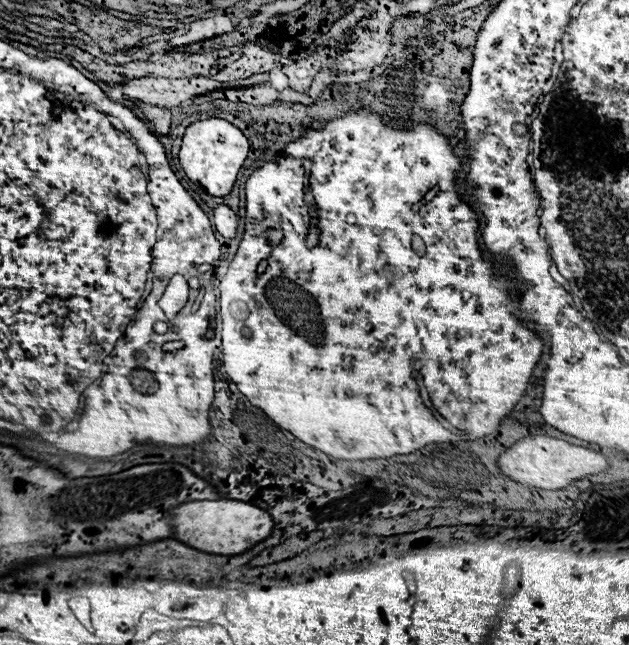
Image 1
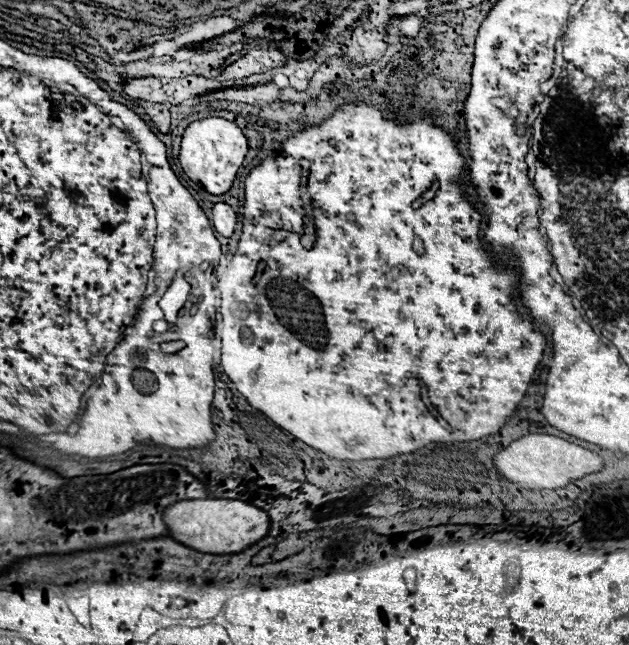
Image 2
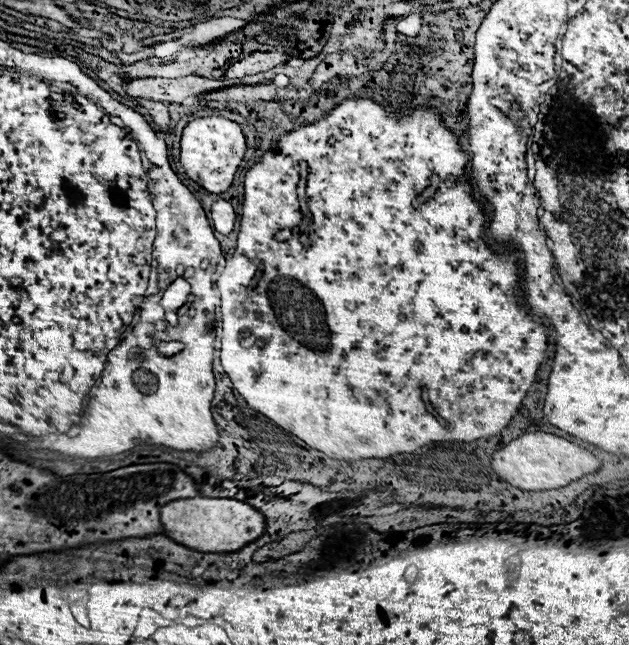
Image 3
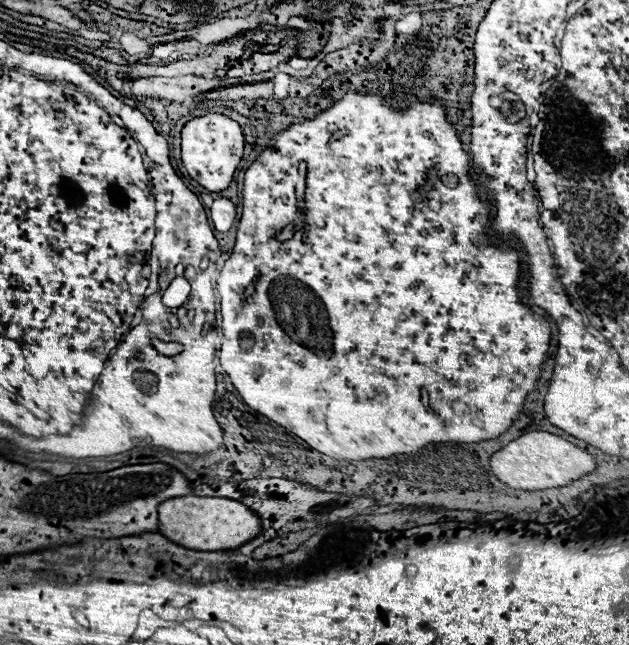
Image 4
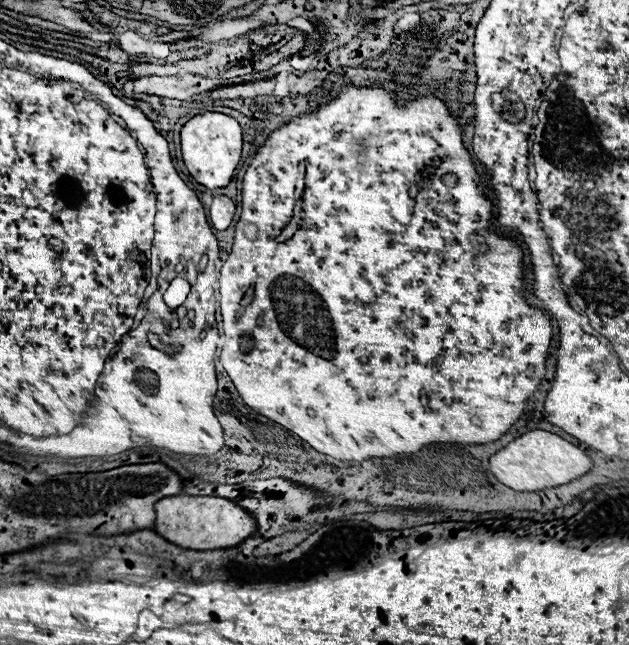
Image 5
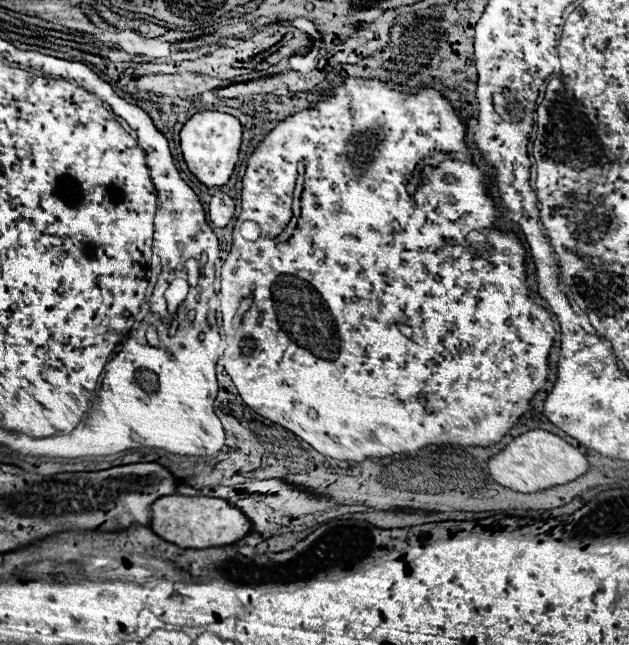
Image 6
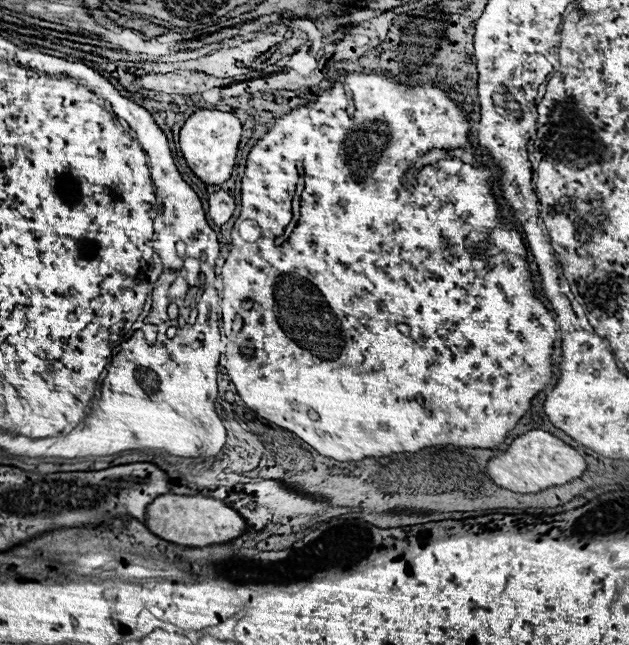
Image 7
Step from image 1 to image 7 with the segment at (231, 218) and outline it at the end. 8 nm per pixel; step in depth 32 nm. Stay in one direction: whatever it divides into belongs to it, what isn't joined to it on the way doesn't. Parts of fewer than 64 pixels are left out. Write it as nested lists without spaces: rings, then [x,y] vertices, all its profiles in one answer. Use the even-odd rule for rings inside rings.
[[[216,190],[214,194],[210,194],[208,204],[210,204],[208,214],[218,226],[222,226],[222,224],[226,224],[230,220],[230,216],[234,212],[234,206],[236,206],[234,198],[224,190]]]

